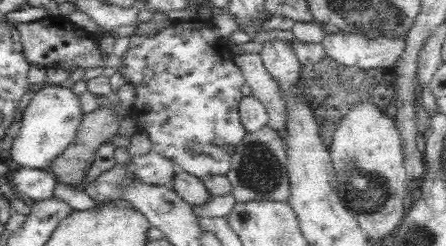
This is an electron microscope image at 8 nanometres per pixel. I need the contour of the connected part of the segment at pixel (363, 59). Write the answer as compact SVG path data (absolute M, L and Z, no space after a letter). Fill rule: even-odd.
M327 33L322 41L327 57L357 69L392 67L403 51L405 37L368 39L354 33Z

